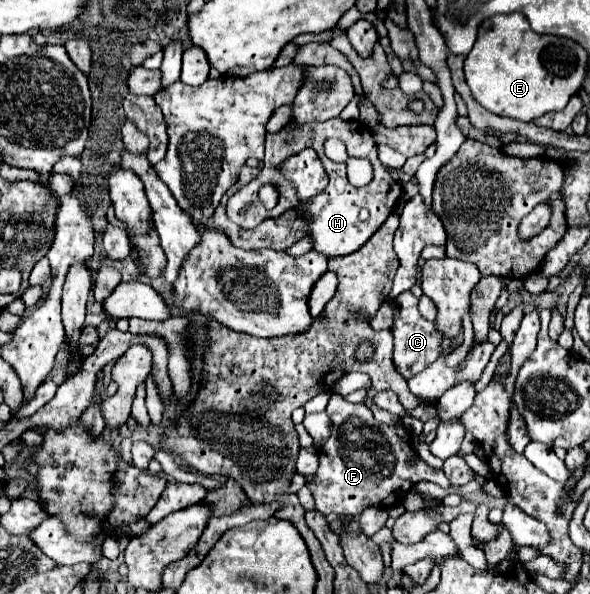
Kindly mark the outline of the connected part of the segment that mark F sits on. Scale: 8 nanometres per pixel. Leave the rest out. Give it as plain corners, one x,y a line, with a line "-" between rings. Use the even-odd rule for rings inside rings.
331,394
325,412
333,422
333,432
319,450
315,482
309,482
319,512
341,516
361,514
365,506
395,506
419,480
431,480
443,488
451,486
443,470
435,470
423,460
417,460
417,466
407,466
407,460
415,454
411,434
403,426
377,422
365,404
347,402
341,394

